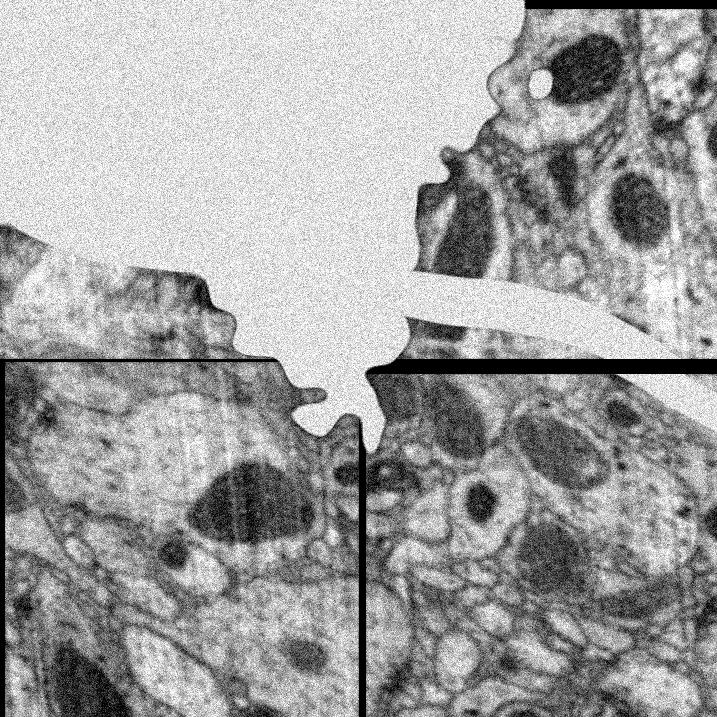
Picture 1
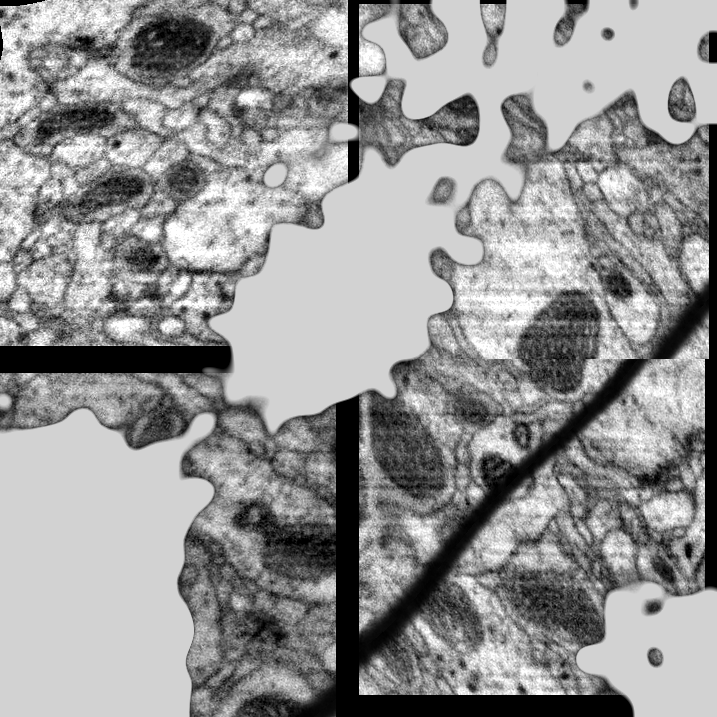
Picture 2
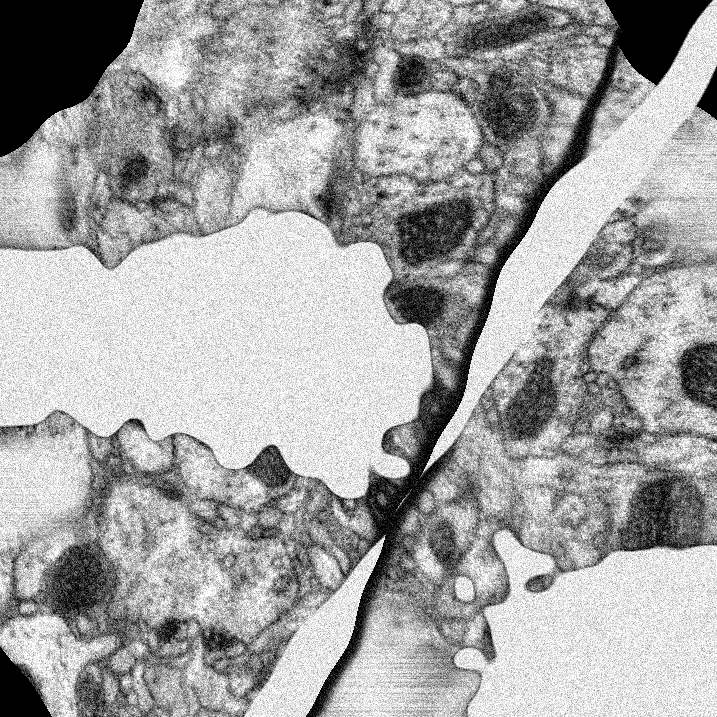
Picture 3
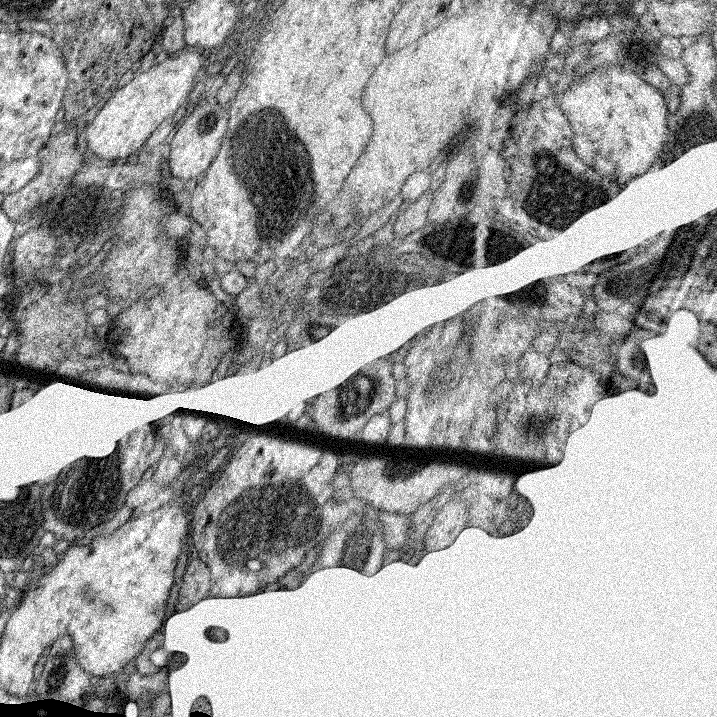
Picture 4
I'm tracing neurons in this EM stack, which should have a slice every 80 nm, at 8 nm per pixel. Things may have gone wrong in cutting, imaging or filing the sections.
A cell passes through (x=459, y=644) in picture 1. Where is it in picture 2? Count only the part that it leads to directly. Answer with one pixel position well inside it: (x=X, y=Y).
(x=665, y=512)

